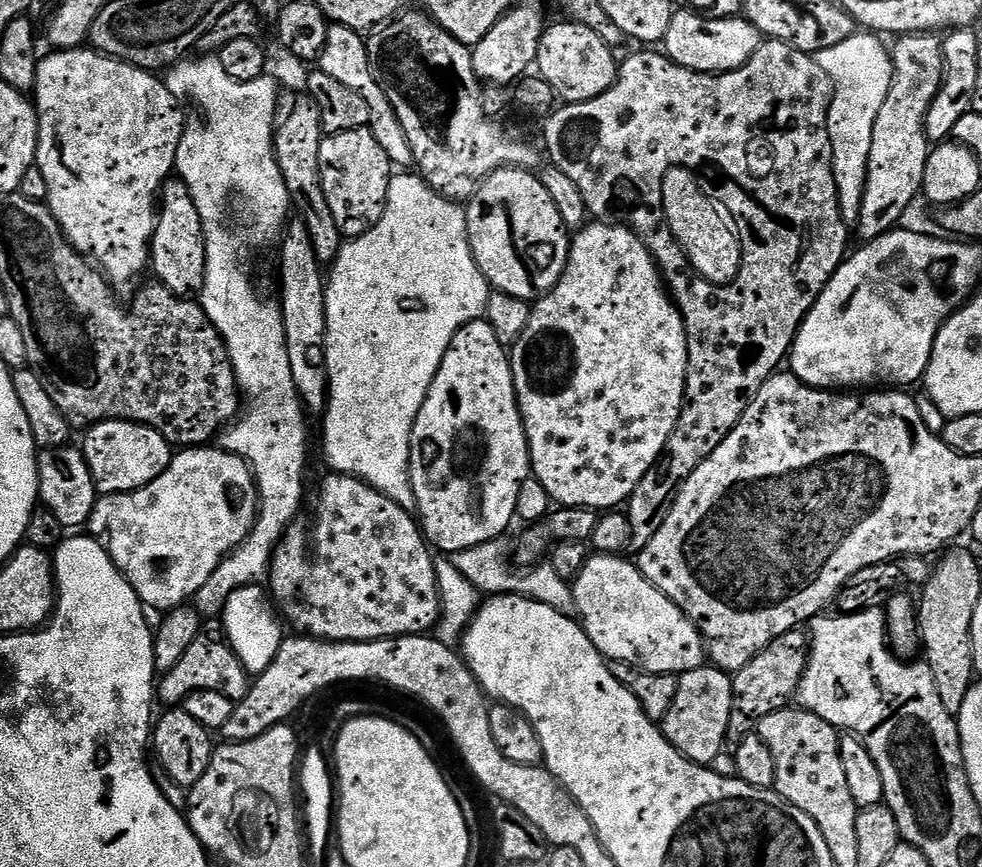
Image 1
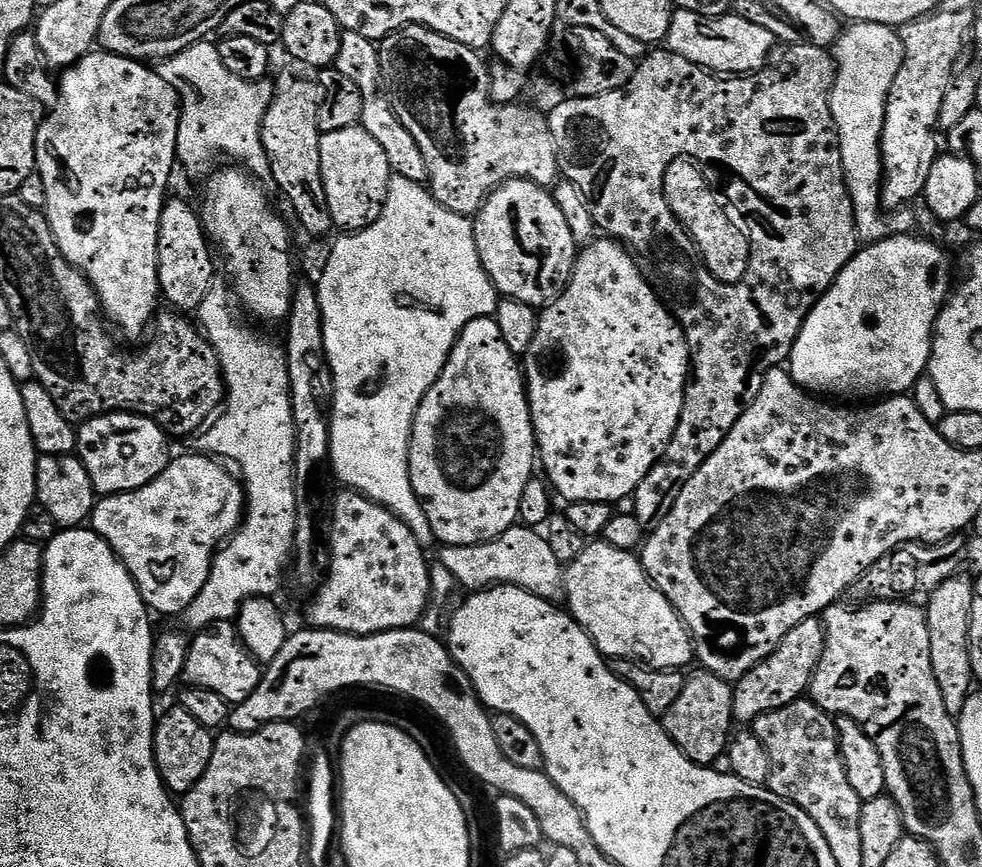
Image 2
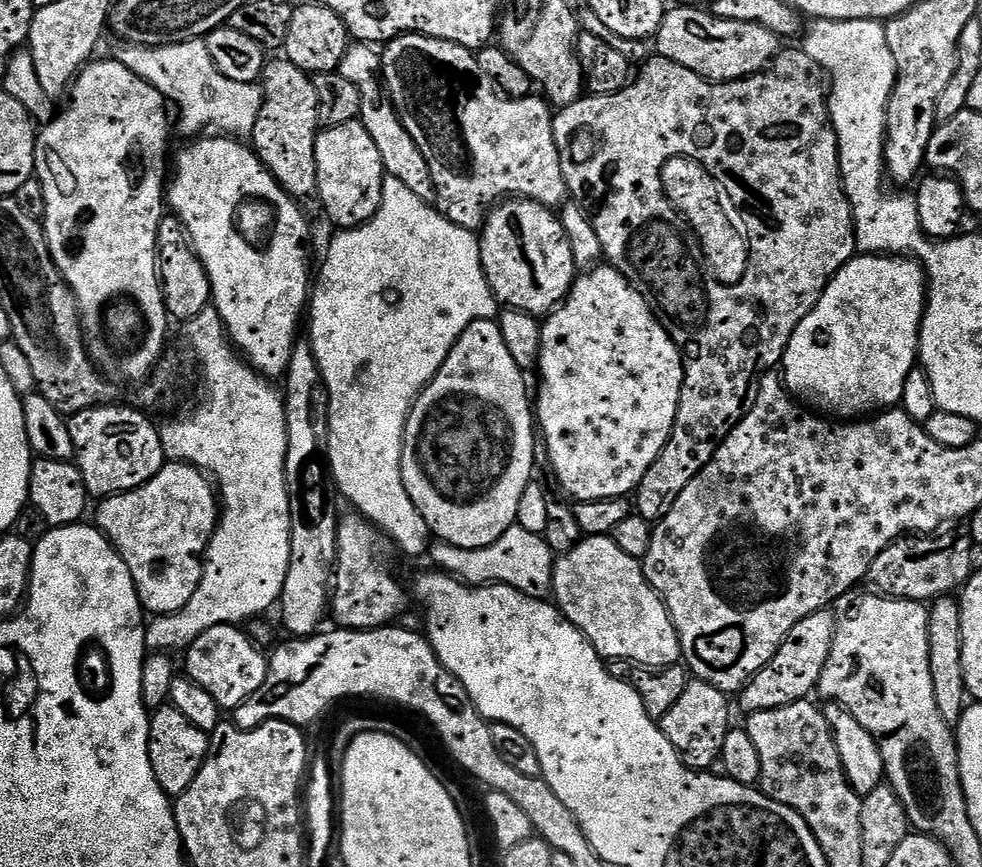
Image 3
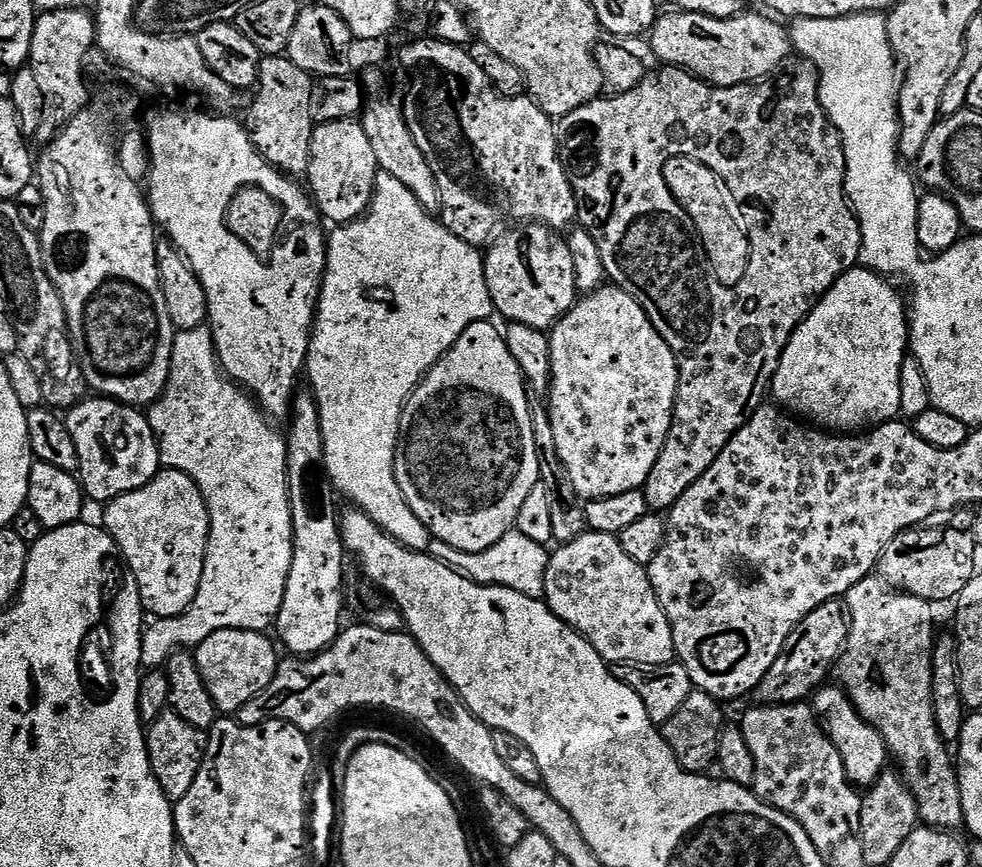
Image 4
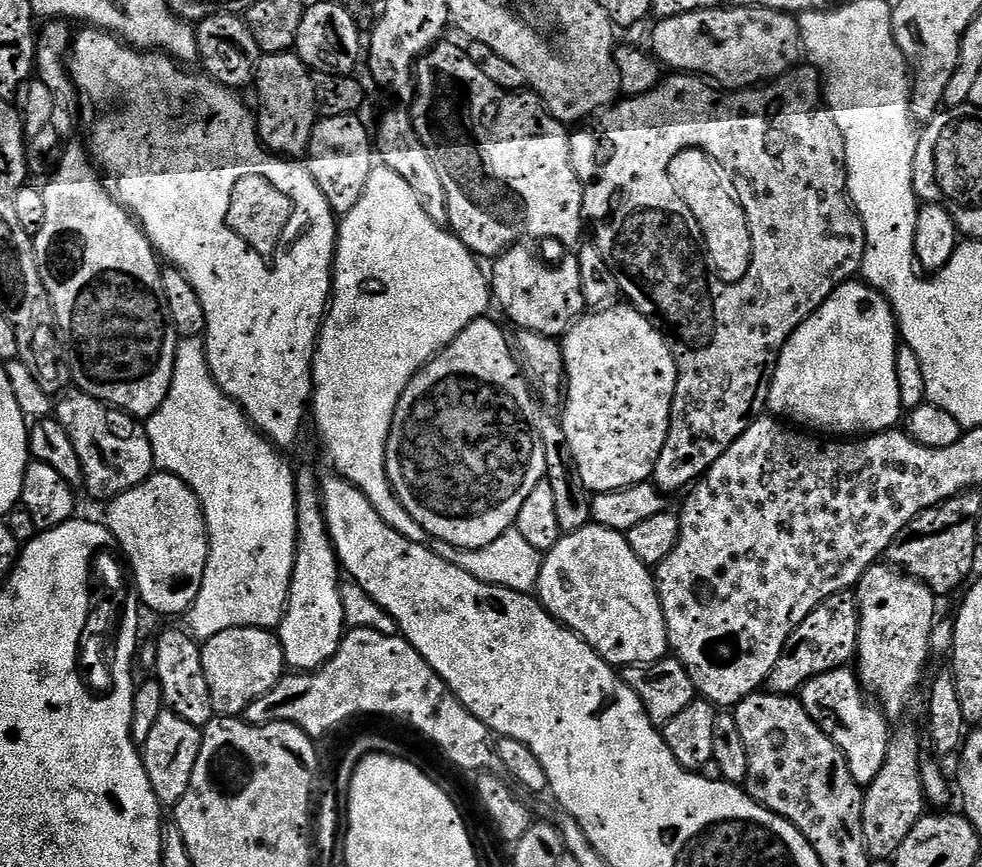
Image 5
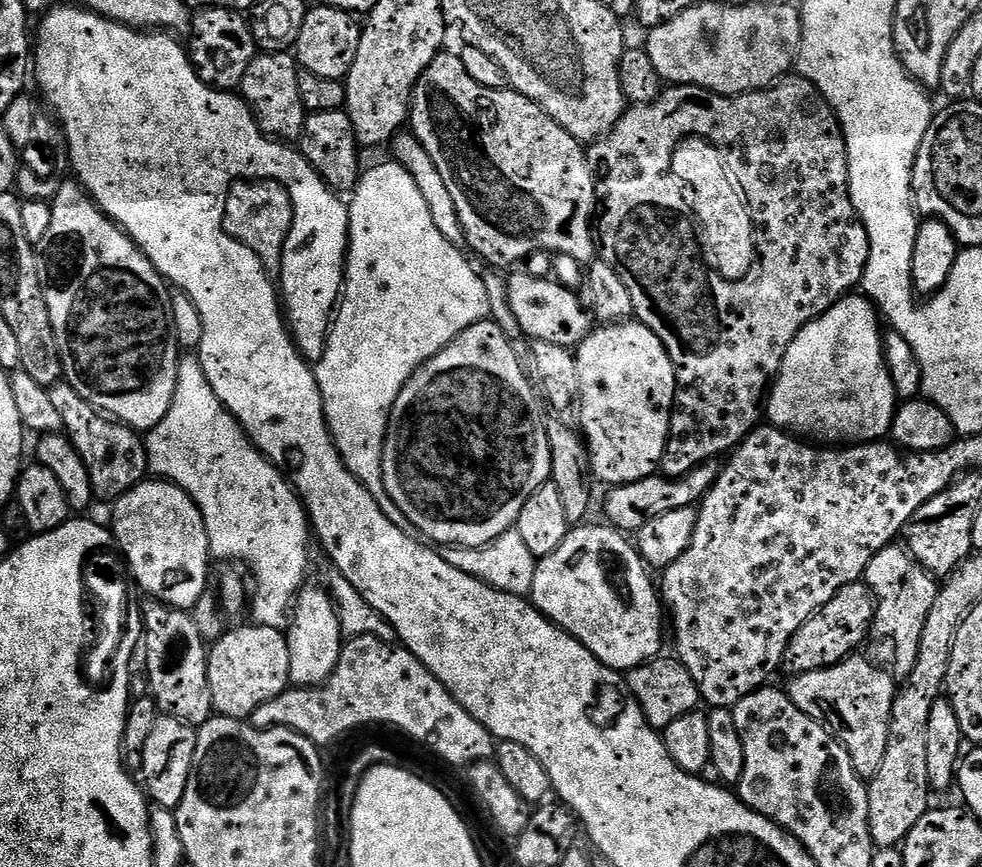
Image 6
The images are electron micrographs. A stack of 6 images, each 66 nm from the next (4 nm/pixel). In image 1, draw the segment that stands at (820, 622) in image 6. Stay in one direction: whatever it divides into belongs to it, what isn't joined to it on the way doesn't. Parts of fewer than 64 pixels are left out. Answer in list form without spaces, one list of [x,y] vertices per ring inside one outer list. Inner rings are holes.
[[[793,630],[774,638],[766,650],[754,654],[742,670],[732,676],[732,709],[728,740],[735,742],[743,736],[751,736],[757,731],[759,722],[766,714],[789,707],[793,703],[802,674],[808,665],[810,636],[807,631]]]

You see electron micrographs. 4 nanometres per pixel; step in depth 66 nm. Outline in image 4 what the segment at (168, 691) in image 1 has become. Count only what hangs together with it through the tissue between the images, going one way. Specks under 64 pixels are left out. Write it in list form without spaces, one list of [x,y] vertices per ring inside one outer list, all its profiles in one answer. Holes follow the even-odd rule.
[[[218,630],[194,649],[198,674],[202,674],[202,682],[206,682],[210,698],[214,698],[217,713],[239,713],[246,702],[258,698],[258,694],[270,686],[276,673],[278,655],[276,656],[277,645],[272,645],[268,638],[263,632]]]

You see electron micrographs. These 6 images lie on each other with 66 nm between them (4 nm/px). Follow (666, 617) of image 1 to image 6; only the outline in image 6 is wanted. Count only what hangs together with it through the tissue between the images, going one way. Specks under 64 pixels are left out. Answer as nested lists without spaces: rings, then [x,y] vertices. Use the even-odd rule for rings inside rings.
[[[585,522],[579,526],[573,527],[566,534],[566,538],[562,538],[562,546],[558,546],[558,550],[554,550],[554,554],[539,557],[536,573],[534,574],[534,586],[530,597],[531,604],[536,607],[541,614],[548,617],[553,624],[557,624],[566,632],[571,632],[578,642],[582,642],[582,646],[586,646],[586,650],[590,650],[590,654],[594,654],[602,663],[621,674],[627,674],[633,668],[637,668],[639,664],[646,664],[649,660],[655,660],[661,655],[660,647],[664,644],[664,628],[666,632],[666,612],[662,607],[662,597],[658,591],[657,585],[654,583],[653,573],[650,571],[643,558],[636,553],[633,541],[629,539],[625,533],[609,526],[607,523],[592,524],[593,522]]]

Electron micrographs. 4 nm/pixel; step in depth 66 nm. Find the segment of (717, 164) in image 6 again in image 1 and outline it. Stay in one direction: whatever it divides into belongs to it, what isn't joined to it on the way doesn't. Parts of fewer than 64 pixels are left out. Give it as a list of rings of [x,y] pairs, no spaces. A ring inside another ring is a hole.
[[[672,168],[662,182],[663,219],[672,232],[672,237],[680,244],[692,269],[711,284],[728,284],[740,273],[743,250],[736,224],[731,217],[718,207],[717,201],[704,193],[702,185],[696,181],[697,173],[691,168]]]

